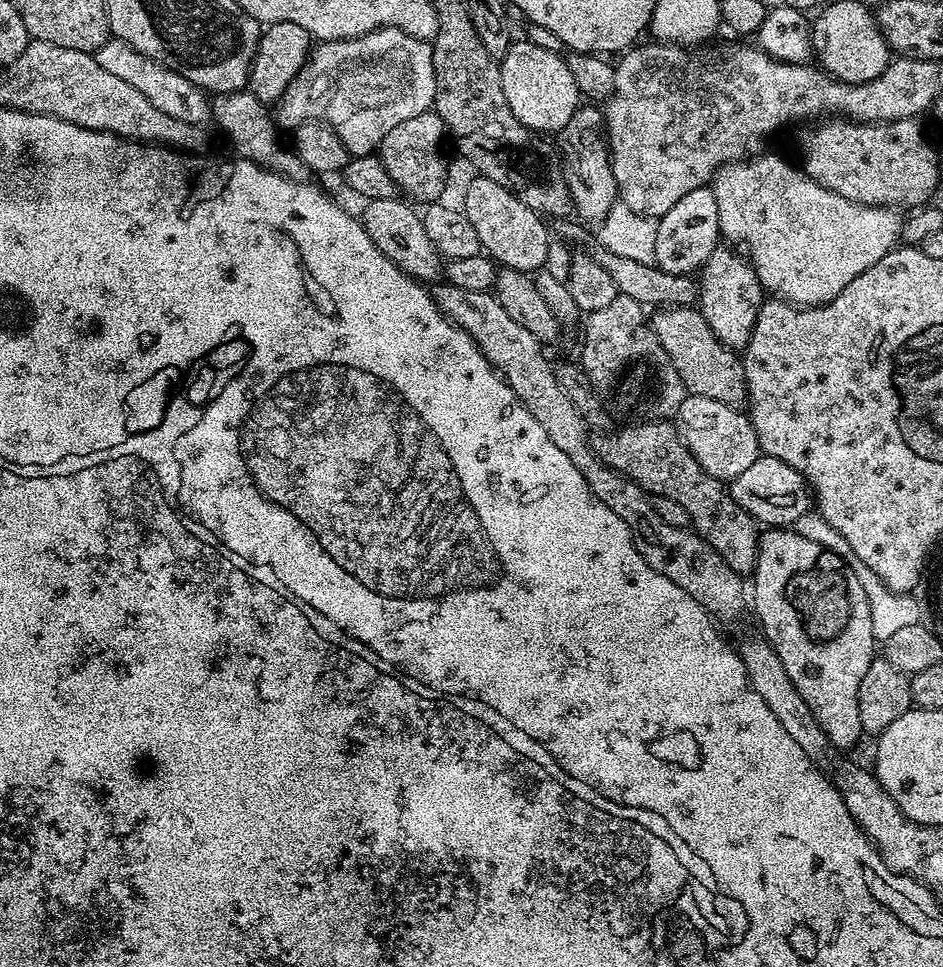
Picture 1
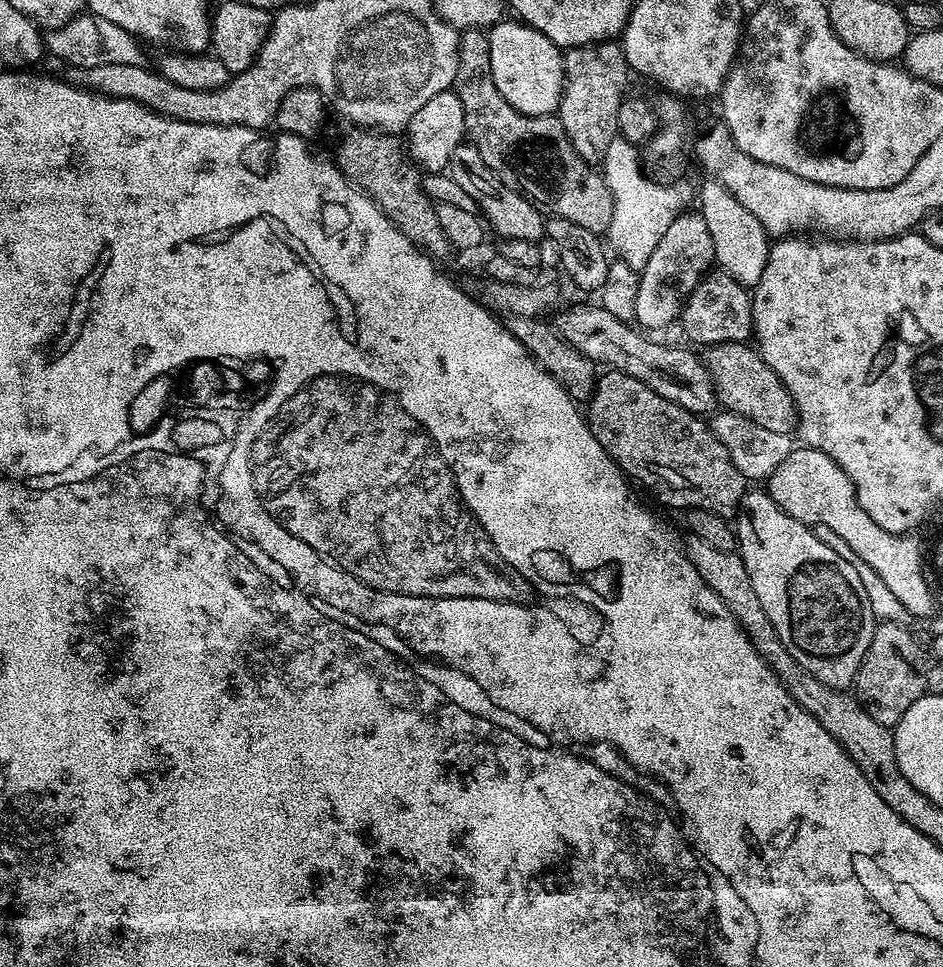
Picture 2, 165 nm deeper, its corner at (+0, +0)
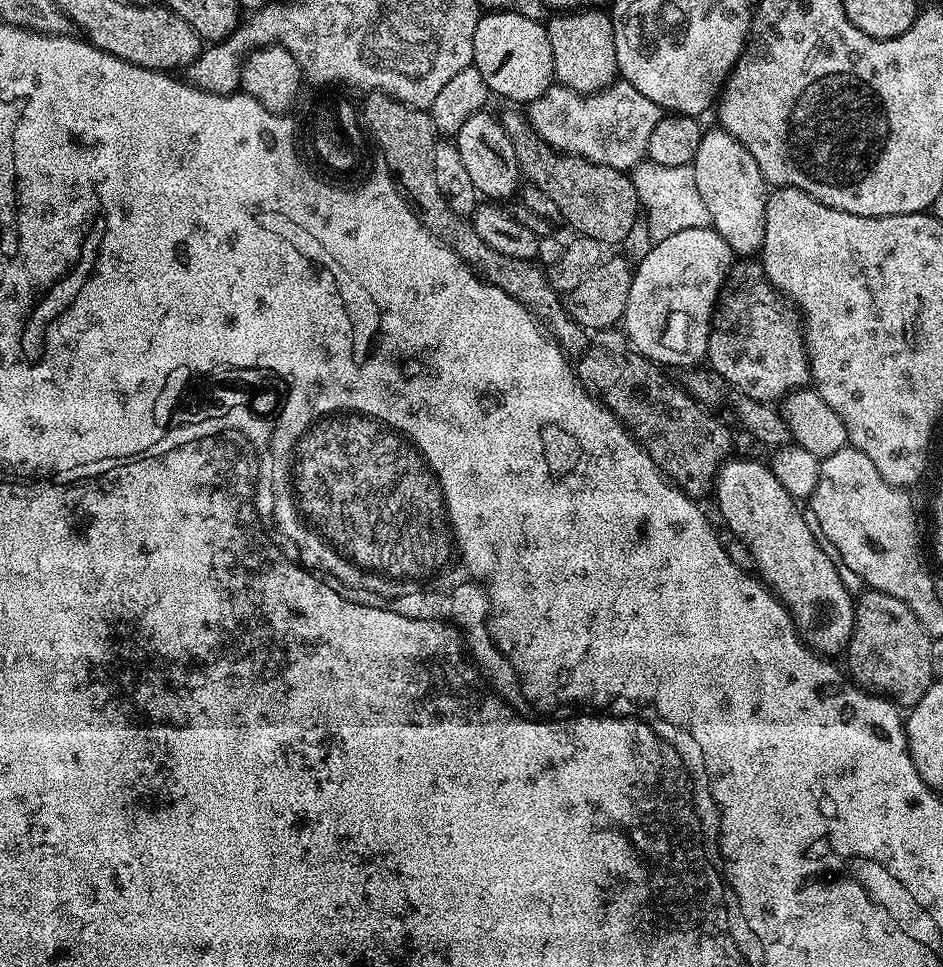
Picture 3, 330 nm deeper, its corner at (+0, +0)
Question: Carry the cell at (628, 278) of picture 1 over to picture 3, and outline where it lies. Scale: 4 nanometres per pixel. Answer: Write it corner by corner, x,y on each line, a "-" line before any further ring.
741,259
739,262
733,263
732,268
729,270
728,276
724,280
724,286
720,290
720,298
716,301
716,311
712,313
712,329
710,330
710,338
708,339
706,364
727,387
729,384
730,387
736,388
732,390
735,390
739,395
749,396
762,404
775,405
777,402
783,401
785,396
791,396
796,389
803,388
809,383
808,347
804,341
804,326
801,313
795,304
789,302
783,293
768,281
768,276
764,273
764,265
759,259

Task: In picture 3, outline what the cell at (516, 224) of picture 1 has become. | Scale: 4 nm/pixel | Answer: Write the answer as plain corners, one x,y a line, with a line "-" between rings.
481,110
466,118
466,122
462,122
462,130
455,134
454,143
481,197
504,202
507,196
515,197
519,193
522,187
520,164
516,161
512,139
508,137
499,115
491,116
488,110

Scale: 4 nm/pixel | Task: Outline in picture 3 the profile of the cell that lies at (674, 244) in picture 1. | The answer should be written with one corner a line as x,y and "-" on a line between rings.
711,226
678,230
670,238
656,240
632,273
630,302
626,302
622,321
632,347
669,369
692,370
703,365
708,355
712,313
733,263
730,246

